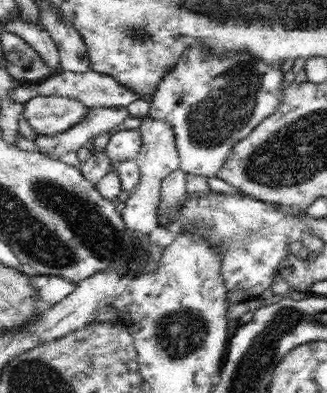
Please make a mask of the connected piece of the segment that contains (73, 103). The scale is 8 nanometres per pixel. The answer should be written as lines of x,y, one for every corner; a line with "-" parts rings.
56,95
36,96
26,105
25,117
37,133
59,134
81,124
90,113
84,102

